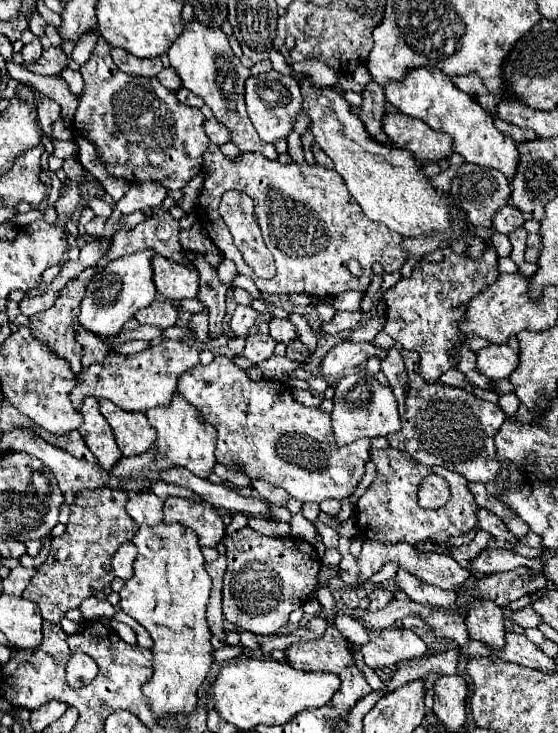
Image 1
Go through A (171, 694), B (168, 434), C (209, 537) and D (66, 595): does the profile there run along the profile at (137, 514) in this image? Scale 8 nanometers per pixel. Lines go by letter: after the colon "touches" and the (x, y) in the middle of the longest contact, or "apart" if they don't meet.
A: touches (150, 524)
B: touches (138, 492)
C: touches (162, 511)
D: touches (129, 514)

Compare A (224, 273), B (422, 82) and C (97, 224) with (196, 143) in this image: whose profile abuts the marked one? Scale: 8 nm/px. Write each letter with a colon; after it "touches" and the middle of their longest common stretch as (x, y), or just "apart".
A: apart
B: apart
C: apart

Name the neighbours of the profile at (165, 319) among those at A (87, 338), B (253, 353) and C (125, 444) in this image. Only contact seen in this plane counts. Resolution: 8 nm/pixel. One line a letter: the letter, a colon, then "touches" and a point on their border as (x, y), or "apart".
A: apart
B: apart
C: apart

